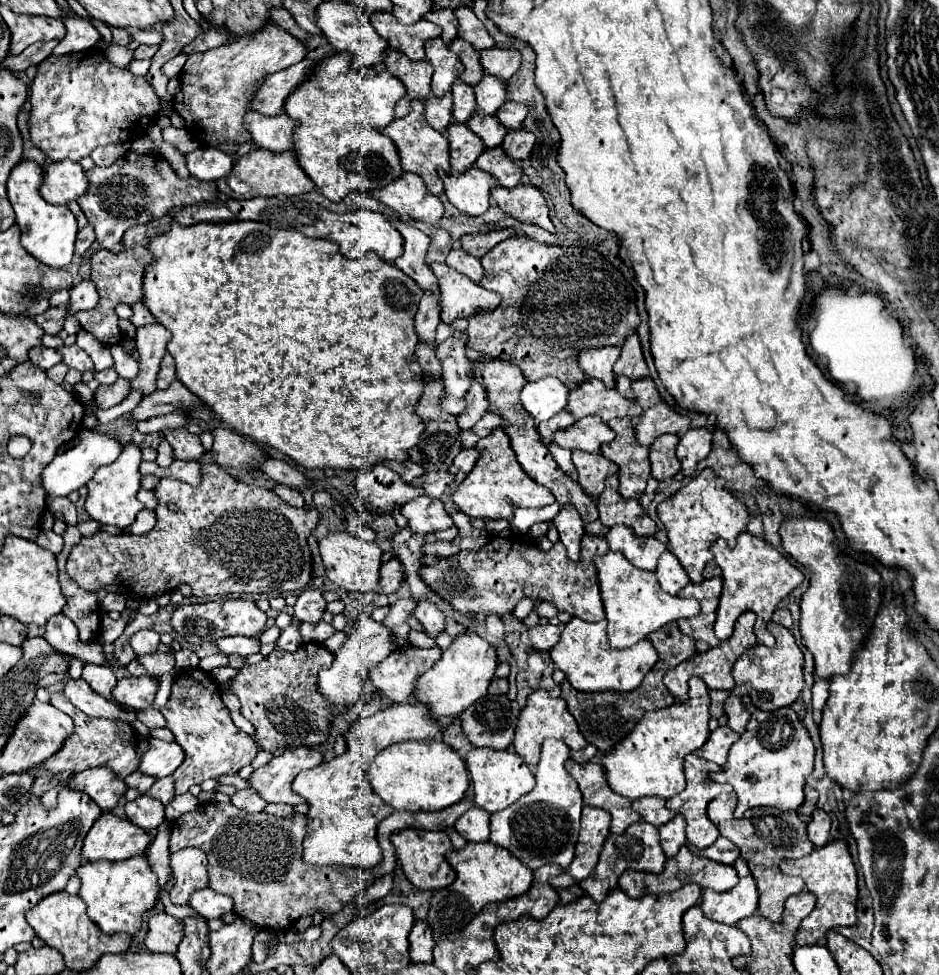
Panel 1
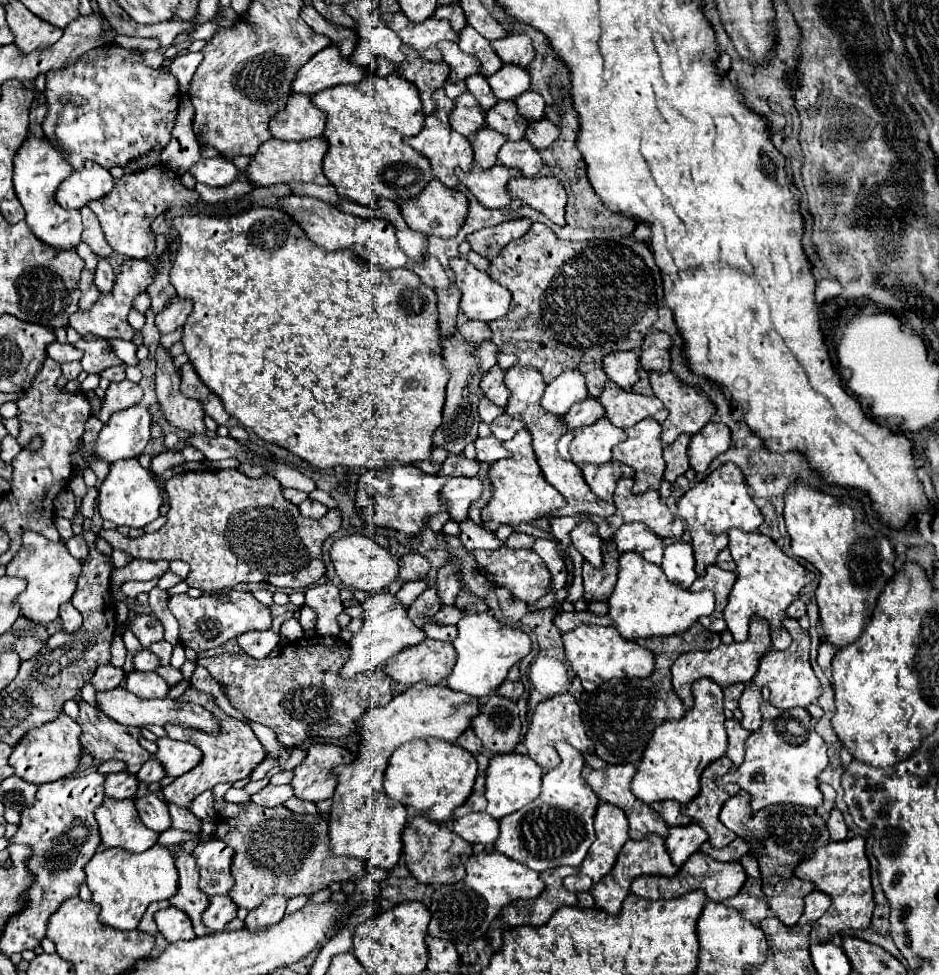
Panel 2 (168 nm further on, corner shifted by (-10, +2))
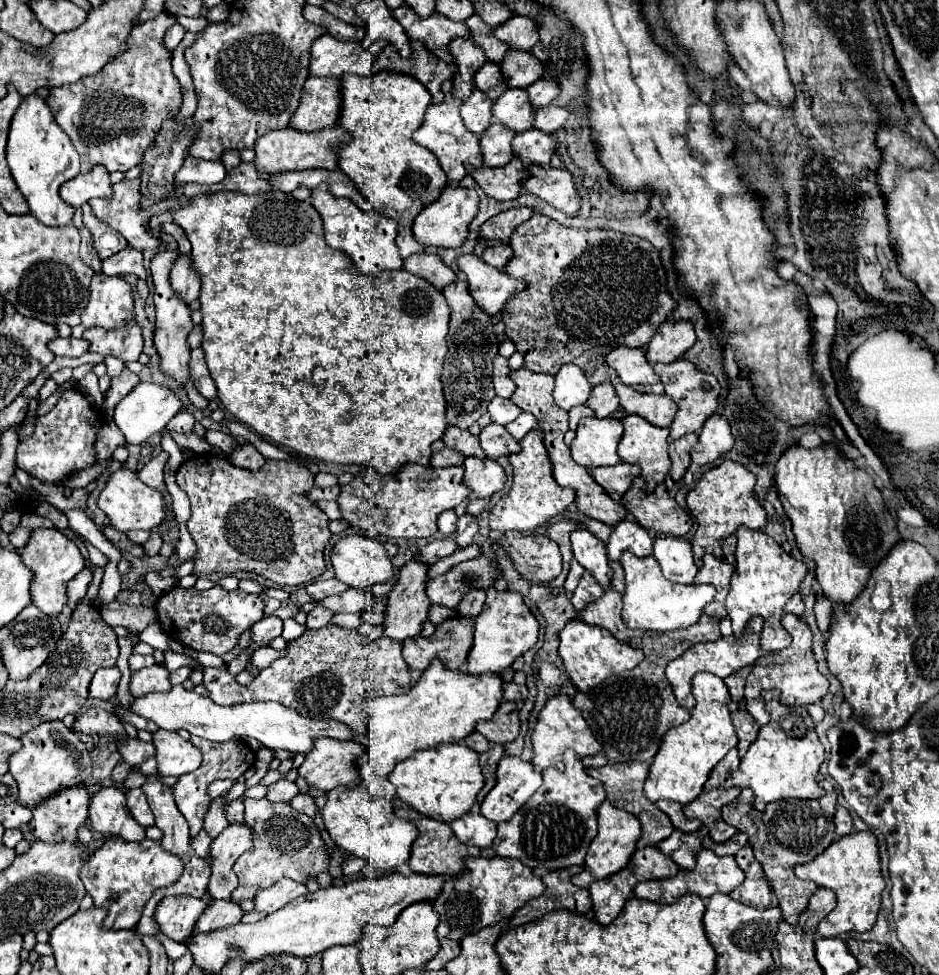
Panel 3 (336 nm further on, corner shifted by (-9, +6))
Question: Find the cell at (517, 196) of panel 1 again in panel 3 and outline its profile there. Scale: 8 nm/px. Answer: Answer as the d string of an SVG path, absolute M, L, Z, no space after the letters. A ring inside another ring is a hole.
M529 165L529 175L523 179L523 189L537 195L545 203L563 211L567 217L575 217L581 205L581 197L573 185L573 177L567 169Z

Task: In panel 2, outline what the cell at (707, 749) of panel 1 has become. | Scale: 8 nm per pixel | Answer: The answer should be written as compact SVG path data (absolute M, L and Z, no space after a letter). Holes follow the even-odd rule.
M728 719L726 721L726 731L728 731L728 753L726 753L726 757L734 765L742 765L742 759L744 759L744 741L750 735L750 731L746 731L740 725L740 721L736 721L736 719Z

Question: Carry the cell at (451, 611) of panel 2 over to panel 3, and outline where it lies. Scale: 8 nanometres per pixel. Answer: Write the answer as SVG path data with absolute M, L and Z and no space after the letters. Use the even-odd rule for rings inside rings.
M471 589L469 593L465 593L461 597L461 605L457 609L461 611L463 617L473 617L473 615L481 613L483 601L485 601L485 591L483 589Z

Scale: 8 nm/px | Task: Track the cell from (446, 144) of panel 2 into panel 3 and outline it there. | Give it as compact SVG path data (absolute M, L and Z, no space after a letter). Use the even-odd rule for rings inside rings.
M451 81L443 83L443 93L445 93L443 103L427 107L421 127L413 133L413 141L427 147L431 153L435 153L435 157L439 159L439 165L445 171L449 181L461 181L467 175L465 165L471 165L471 167L481 167L483 165L481 149L479 149L479 137L463 127L463 121L459 117L461 99L451 95Z

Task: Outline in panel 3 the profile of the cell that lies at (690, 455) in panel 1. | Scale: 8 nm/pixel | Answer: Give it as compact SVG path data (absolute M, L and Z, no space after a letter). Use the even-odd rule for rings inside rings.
M715 413L705 421L705 425L699 433L699 441L691 451L691 461L697 465L713 463L725 451L729 451L733 447L733 443L735 443L735 439L733 439L729 423L721 415Z

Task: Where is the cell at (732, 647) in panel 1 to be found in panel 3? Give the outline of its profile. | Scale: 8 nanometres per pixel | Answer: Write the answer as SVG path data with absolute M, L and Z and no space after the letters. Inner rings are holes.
M757 617L757 619L751 619L745 627L745 635L741 639L737 637L721 637L719 641L713 641L713 643L697 643L693 647L689 647L681 657L673 659L669 665L667 665L667 679L675 691L675 697L677 697L677 703L681 707L685 707L687 711L693 709L695 705L695 699L691 697L691 677L699 671L707 671L707 673L713 673L721 679L729 677L731 673L747 667L747 665L753 665L757 657L763 655L761 651L761 631L763 631L763 619Z

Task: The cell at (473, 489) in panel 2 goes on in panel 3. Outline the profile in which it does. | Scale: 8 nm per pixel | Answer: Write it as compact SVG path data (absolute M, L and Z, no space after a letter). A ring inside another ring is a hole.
M465 459L463 485L469 487L469 501L485 499L503 489L505 471L491 459Z

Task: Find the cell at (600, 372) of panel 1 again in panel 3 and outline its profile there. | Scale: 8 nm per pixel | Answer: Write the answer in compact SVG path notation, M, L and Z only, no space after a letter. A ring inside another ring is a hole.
M617 347L605 357L605 361L617 371L623 385L647 385L659 381L651 363L645 359L645 349L641 347Z

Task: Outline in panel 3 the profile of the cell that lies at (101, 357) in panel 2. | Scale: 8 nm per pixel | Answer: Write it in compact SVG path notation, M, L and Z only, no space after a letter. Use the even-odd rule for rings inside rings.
M133 323L133 327L127 327L125 331L105 331L101 327L93 327L87 329L83 337L91 343L91 353L99 353L103 357L113 355L123 363L137 361L143 349L143 337L137 323Z

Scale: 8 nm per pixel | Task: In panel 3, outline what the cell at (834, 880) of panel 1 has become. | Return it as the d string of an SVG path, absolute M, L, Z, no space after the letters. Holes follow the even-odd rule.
M837 805L833 823L835 823L835 833L845 837L839 837L837 841L833 841L821 855L817 855L817 859L795 867L795 875L799 879L811 879L819 887L827 887L837 895L837 907L819 923L817 931L823 937L837 937L845 931L859 931L859 933L869 931L877 919L881 891L885 889L885 881L881 877L881 867L879 867L879 849L877 849L875 835L869 829L847 835L853 829L853 821L849 811L841 805Z

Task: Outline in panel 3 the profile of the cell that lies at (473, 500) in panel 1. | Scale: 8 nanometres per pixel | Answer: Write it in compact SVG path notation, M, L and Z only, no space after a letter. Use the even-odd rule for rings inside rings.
M529 431L521 441L521 451L509 457L509 463L513 465L513 485L511 491L507 491L489 511L489 523L491 529L499 531L533 531L537 527L543 527L551 517L565 511L567 505L575 501L573 489L557 487L553 475L551 475L551 463L545 453L545 445L541 439L541 433Z

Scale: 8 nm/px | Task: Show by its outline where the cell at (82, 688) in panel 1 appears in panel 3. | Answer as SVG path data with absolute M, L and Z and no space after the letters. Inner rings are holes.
M173 685L169 693L147 693L143 697L133 699L129 709L153 723L157 723L161 729L167 731L179 731L187 729L191 735L203 737L207 741L229 741L233 737L247 739L253 737L261 745L279 751L297 751L297 753L309 753L313 747L313 741L319 737L331 737L339 741L353 739L353 731L339 721L323 721L323 719L309 719L303 715L297 715L297 711L289 711L281 703L243 703L243 705L229 705L221 707L213 703L209 697L201 697L195 691L187 691L183 685Z

